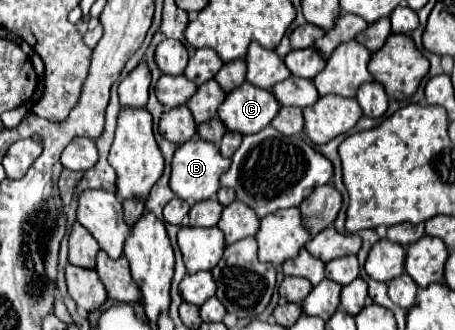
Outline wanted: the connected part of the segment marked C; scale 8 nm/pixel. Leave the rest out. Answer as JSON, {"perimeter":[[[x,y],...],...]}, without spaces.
{"perimeter":[[[244,83],[234,93],[228,93],[226,101],[218,109],[218,117],[228,131],[258,133],[276,117],[280,105],[274,95],[252,83]]]}

